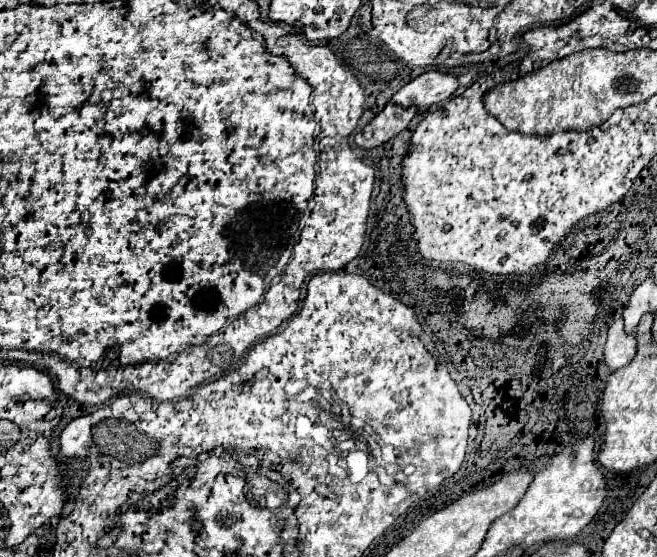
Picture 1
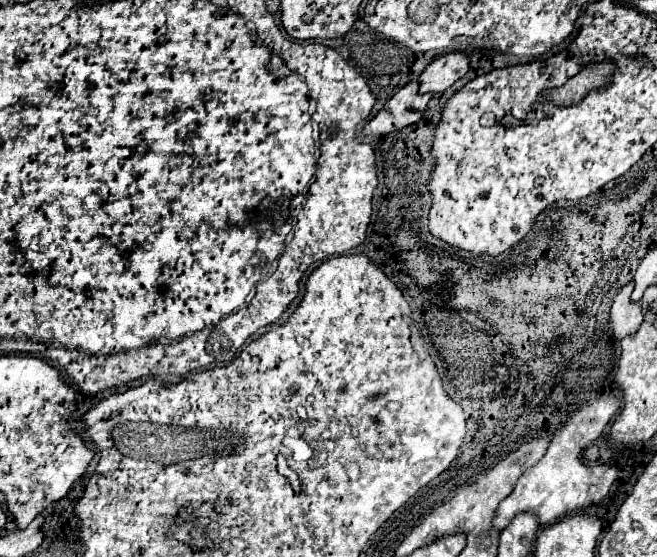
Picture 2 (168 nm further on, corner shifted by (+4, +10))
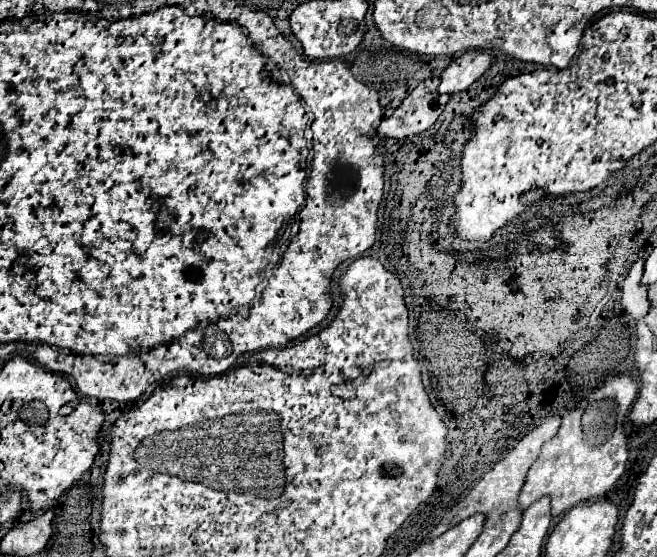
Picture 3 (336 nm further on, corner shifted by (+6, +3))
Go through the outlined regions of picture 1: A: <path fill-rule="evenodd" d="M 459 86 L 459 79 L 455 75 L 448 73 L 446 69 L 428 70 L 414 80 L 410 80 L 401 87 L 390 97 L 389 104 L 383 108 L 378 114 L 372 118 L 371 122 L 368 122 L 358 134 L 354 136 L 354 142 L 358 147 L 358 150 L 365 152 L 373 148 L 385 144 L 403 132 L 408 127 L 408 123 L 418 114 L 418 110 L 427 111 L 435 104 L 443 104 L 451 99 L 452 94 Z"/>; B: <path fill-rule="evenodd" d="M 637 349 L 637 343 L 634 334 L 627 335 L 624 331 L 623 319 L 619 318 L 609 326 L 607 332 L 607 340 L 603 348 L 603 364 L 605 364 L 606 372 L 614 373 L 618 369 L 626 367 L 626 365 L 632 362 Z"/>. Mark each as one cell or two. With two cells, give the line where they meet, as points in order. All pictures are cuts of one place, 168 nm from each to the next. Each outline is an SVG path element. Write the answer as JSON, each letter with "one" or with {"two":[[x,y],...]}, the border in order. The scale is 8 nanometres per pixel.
{"A":{"two":[[389,103],[403,107],[413,106],[417,110]]},"B":"one"}

